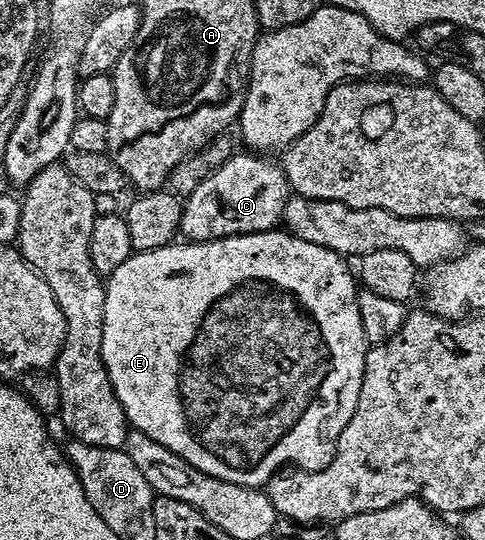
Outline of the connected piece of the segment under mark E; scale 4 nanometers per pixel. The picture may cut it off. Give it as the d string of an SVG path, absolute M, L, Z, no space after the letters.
M280 228L258 232L257 234L231 235L228 238L214 239L212 242L176 240L162 248L133 252L125 262L118 264L118 268L114 268L112 274L107 275L104 292L104 315L102 316L102 348L100 349L102 360L106 364L106 372L110 376L110 384L122 404L131 429L146 432L146 436L150 436L150 440L158 440L158 444L170 448L170 452L182 456L182 460L194 464L194 468L198 468L210 476L218 476L218 480L230 480L234 484L242 484L243 486L263 487L280 469L287 467L289 464L295 464L303 471L326 468L326 464L330 464L330 460L336 455L338 436L342 436L346 424L350 424L350 416L354 416L356 405L358 404L358 396L362 388L362 380L364 379L366 339L362 328L362 316L358 312L358 300L356 299L358 282L354 277L353 271L351 274L348 271L347 264L344 262L347 261L341 255L335 254L330 248L322 248L318 244L310 244L306 240L296 238L293 234L287 233Z

